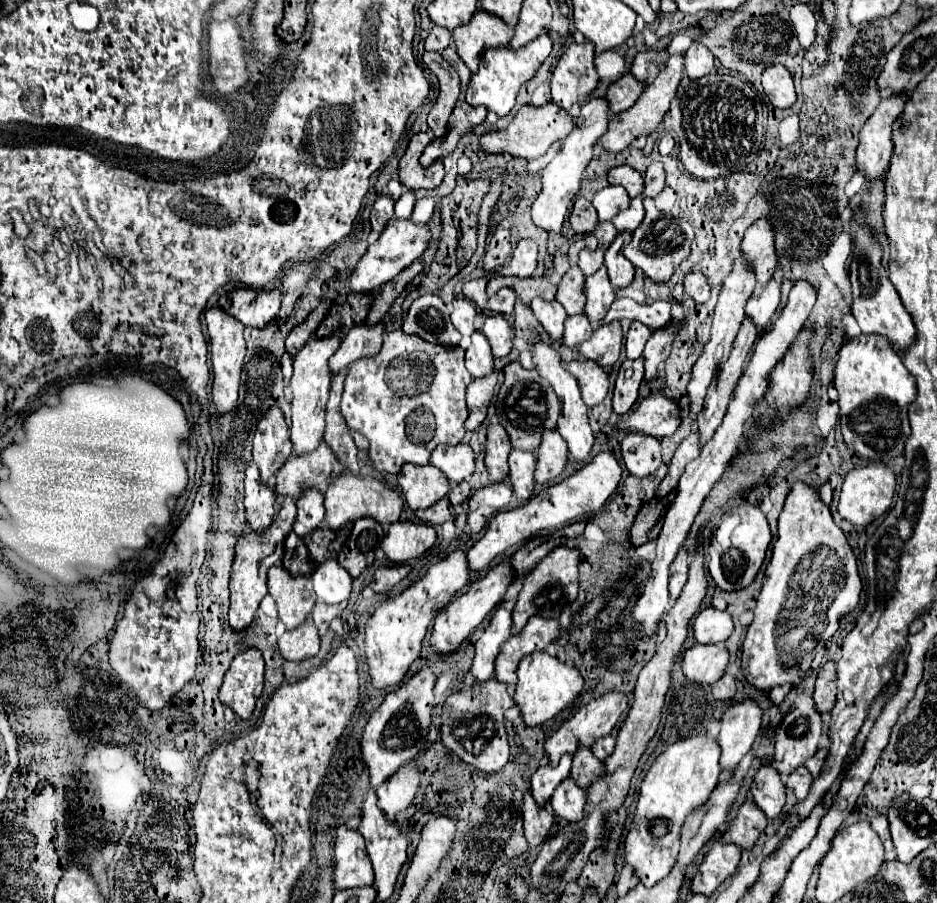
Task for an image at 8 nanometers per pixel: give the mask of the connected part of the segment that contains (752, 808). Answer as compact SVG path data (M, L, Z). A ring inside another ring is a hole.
M747 800L739 808L737 818L731 822L727 832L721 836L721 842L735 844L741 850L751 850L757 844L759 836L763 834L767 826L765 822L767 822L767 816L751 800Z

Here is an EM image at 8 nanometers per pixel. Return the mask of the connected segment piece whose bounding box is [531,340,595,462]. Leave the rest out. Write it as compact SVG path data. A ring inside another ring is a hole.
M537 340L537 342L533 344L531 352L533 352L535 368L539 370L541 378L545 378L545 380L553 386L553 390L555 390L559 402L561 402L561 416L559 416L557 432L559 432L559 434L563 436L563 440L569 444L569 458L571 458L571 460L577 460L577 462L587 462L587 460L589 460L589 450L591 450L595 438L593 438L593 432L591 432L591 428L589 428L589 420L587 420L587 410L589 410L589 408L587 408L587 404L583 402L583 398L581 398L577 380L565 370L565 366L563 366L563 362L561 362L561 354L559 354L551 344L547 344L547 342L543 342L543 340Z

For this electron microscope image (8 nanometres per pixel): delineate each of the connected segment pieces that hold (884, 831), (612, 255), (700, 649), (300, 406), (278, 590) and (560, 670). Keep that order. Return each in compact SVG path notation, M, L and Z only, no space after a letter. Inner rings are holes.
M879 814L879 816L875 816L875 818L871 820L871 828L873 828L873 830L879 834L879 838L883 840L883 844L885 844L885 850L887 850L887 848L893 848L891 834L889 834L889 822L887 822L885 814Z
M621 232L605 252L605 266L609 270L609 280L615 288L625 288L635 274L635 266L623 256L623 244L629 238L631 238L631 232Z
M695 644L683 654L683 672L695 684L713 684L721 680L729 666L729 650L723 644Z
M337 330L329 338L311 338L299 352L297 358L293 358L293 376L291 376L291 390L293 390L293 424L291 424L291 442L295 448L295 454L309 454L317 450L317 446L323 442L323 430L325 430L325 404L329 400L329 384L331 374L327 360L333 352L337 352L341 344L341 332Z
M273 566L269 570L267 588L277 604L279 620L287 630L295 630L297 626L307 622L307 616L317 600L313 594L311 578L293 578L283 566Z
M533 652L533 654L525 656L519 662L517 678L519 678L519 682L517 682L513 700L521 708L521 716L527 726L539 726L539 724L551 720L565 708L569 708L585 688L585 680L579 674L579 670L569 668L567 664L559 662L555 656L549 656L547 652Z

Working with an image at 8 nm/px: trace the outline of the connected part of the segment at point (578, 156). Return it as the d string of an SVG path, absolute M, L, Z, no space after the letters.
M591 98L581 106L581 116L577 118L577 130L573 130L563 140L557 156L541 172L543 190L541 190L541 194L537 196L537 200L533 202L533 208L531 208L531 218L533 218L533 224L537 228L541 228L545 232L561 232L567 210L569 210L571 202L575 200L575 196L579 192L581 174L583 174L585 166L589 164L589 160L593 158L593 146L595 146L597 138L601 134L605 134L605 130L607 130L609 116L611 116L611 110L609 110L607 98Z

